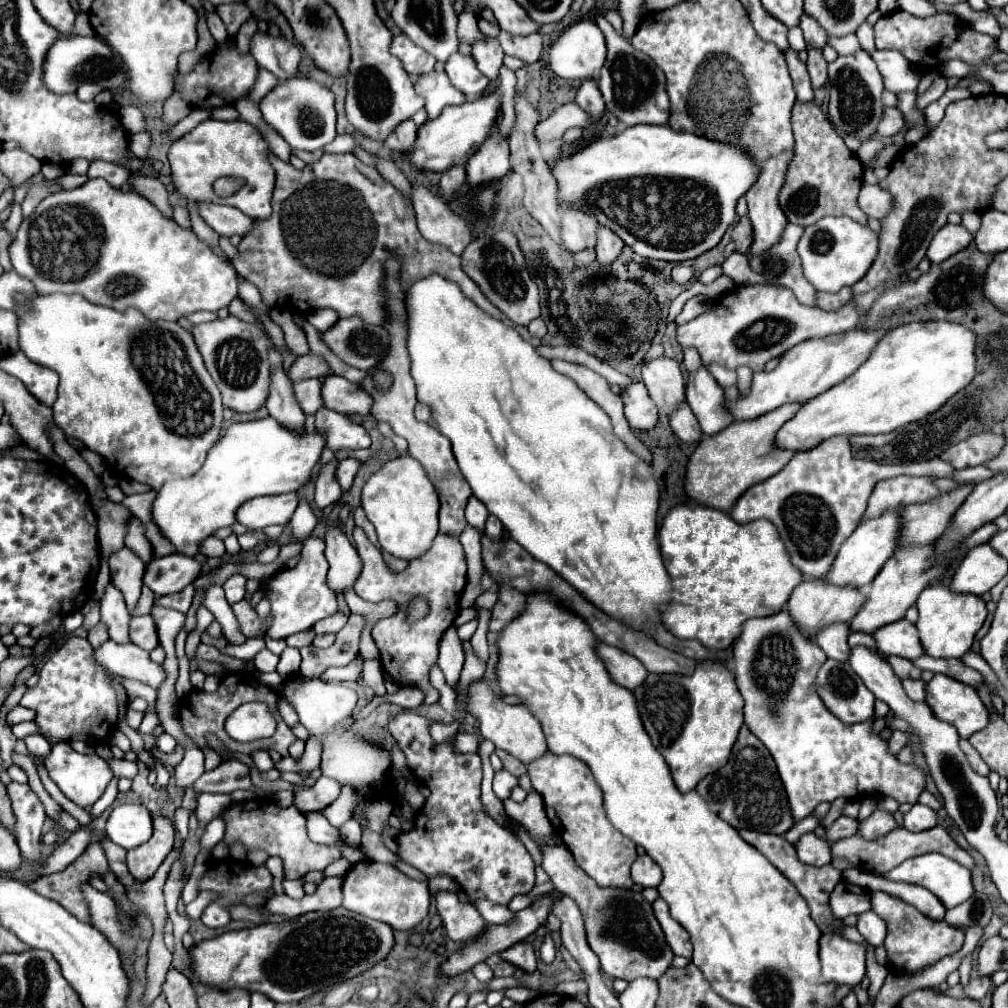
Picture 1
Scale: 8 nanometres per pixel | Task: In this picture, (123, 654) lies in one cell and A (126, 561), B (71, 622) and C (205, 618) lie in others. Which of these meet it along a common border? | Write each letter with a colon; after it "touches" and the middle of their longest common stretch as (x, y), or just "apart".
A: apart
B: apart
C: apart

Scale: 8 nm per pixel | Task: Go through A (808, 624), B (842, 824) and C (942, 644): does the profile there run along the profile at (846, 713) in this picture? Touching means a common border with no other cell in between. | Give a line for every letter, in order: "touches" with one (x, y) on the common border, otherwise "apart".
A: apart
B: apart
C: apart

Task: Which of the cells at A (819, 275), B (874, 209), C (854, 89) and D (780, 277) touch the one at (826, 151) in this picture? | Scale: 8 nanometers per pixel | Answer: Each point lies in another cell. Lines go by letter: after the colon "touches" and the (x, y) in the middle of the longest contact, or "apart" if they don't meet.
A: touches (837, 215)
B: touches (858, 204)
C: touches (832, 123)
D: touches (796, 224)

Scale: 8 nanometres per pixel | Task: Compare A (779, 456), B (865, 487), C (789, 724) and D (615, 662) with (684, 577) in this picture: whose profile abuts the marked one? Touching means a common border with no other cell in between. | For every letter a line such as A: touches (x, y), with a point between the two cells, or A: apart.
A: touches (710, 507)
B: touches (779, 536)
C: touches (755, 617)
D: apart

